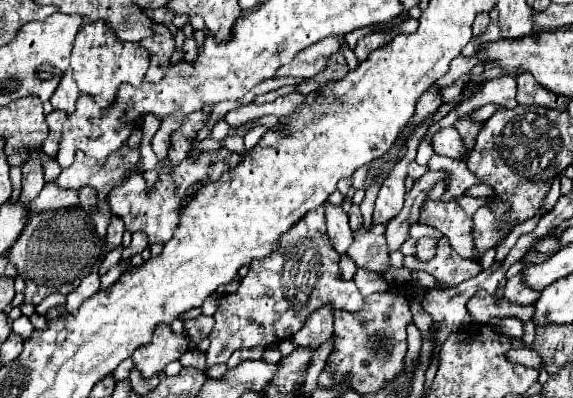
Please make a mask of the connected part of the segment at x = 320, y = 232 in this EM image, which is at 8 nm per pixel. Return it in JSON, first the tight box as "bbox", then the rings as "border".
{"bbox":[208,209,364,367],"border":[[[324,209],[306,213],[298,225],[282,233],[280,247],[270,253],[270,257],[252,261],[240,287],[220,299],[214,313],[216,325],[208,335],[208,367],[226,363],[236,349],[250,349],[256,345],[266,347],[272,343],[272,335],[276,339],[292,337],[302,329],[306,317],[326,303],[334,305],[334,309],[360,311],[364,307],[364,297],[352,279],[346,281],[340,273],[336,275],[338,259],[340,255],[334,251],[326,235]]]}

